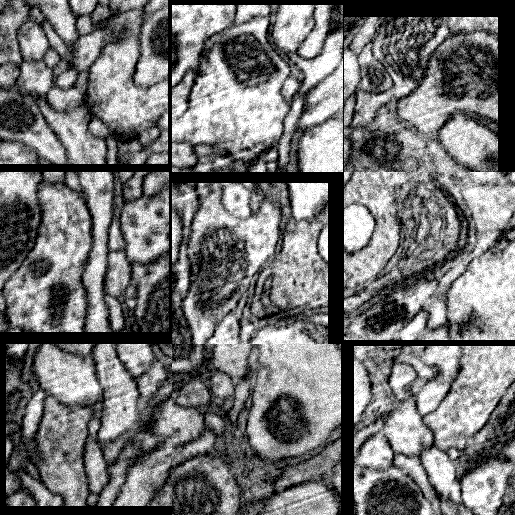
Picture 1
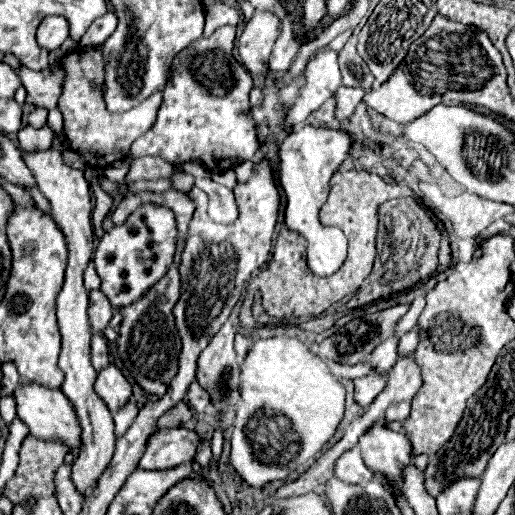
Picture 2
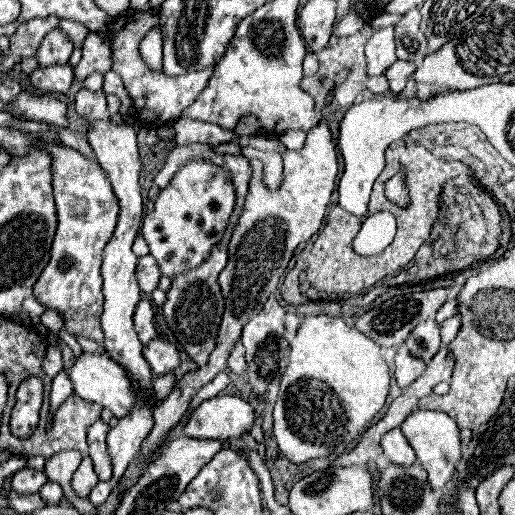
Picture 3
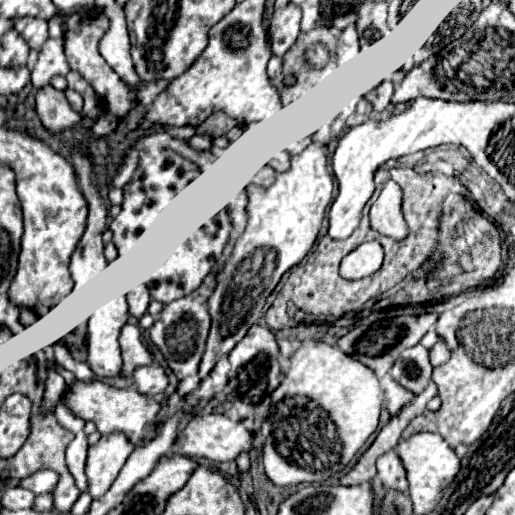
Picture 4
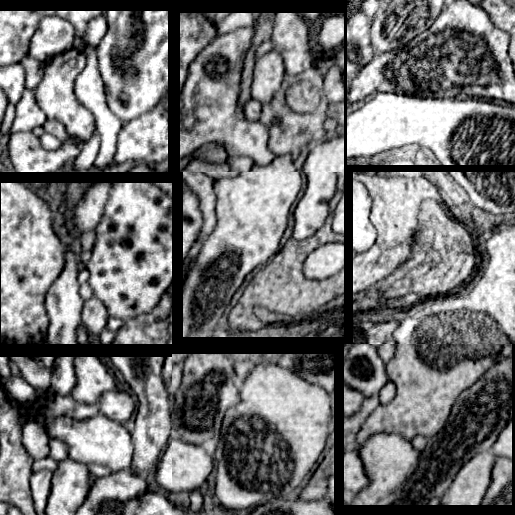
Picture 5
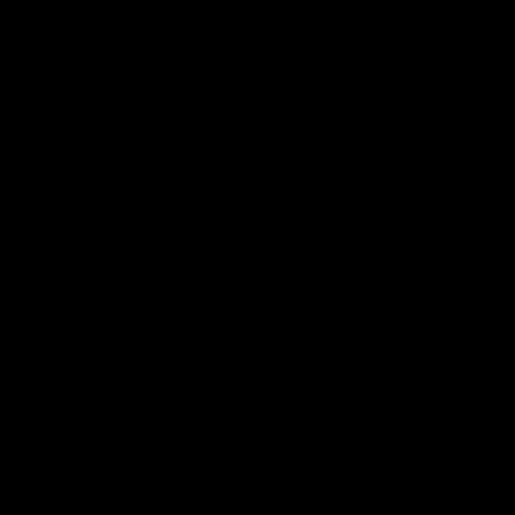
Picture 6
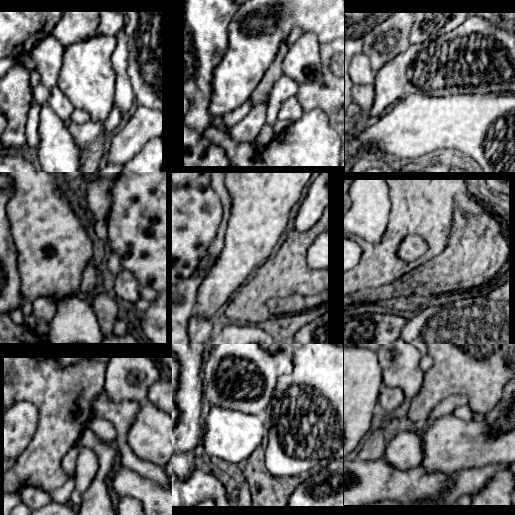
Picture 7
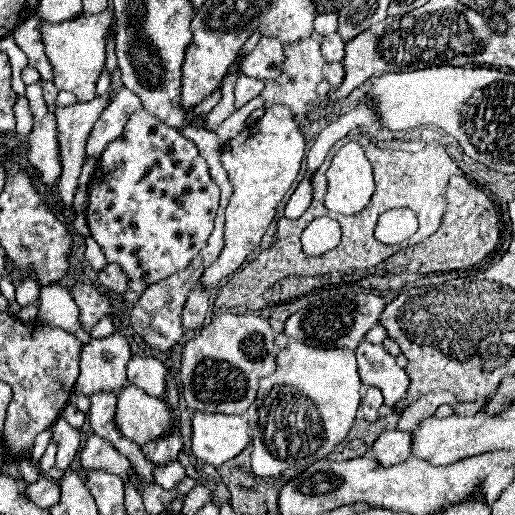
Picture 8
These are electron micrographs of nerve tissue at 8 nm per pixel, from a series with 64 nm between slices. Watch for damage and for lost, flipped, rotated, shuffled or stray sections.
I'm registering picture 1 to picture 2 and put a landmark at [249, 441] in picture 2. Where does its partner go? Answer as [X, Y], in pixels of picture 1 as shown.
[266, 423]

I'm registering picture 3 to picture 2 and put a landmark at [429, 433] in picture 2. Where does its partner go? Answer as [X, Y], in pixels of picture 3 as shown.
[469, 413]

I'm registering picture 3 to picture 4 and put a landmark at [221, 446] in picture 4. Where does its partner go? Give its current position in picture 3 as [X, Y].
[238, 431]

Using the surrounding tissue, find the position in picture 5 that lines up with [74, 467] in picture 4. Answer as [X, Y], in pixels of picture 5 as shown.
[37, 494]

